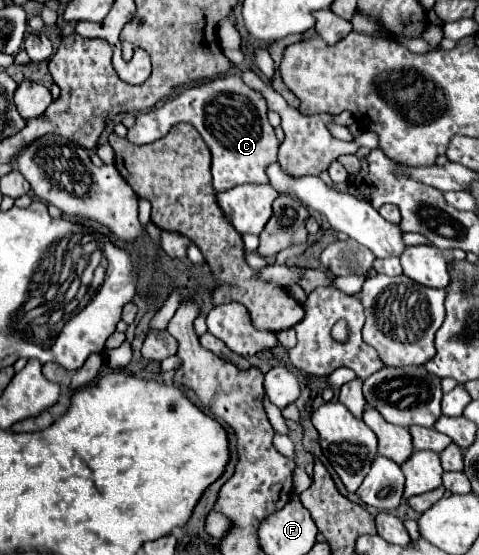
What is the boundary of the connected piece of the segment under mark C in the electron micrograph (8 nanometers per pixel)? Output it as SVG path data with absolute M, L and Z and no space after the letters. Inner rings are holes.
M223 75L203 85L187 87L181 95L165 101L153 111L141 113L135 127L129 129L127 139L135 145L147 145L165 137L177 123L191 123L207 143L213 157L211 175L215 191L225 191L243 183L267 183L265 169L277 161L279 141L267 119L263 95L247 87L241 75Z

